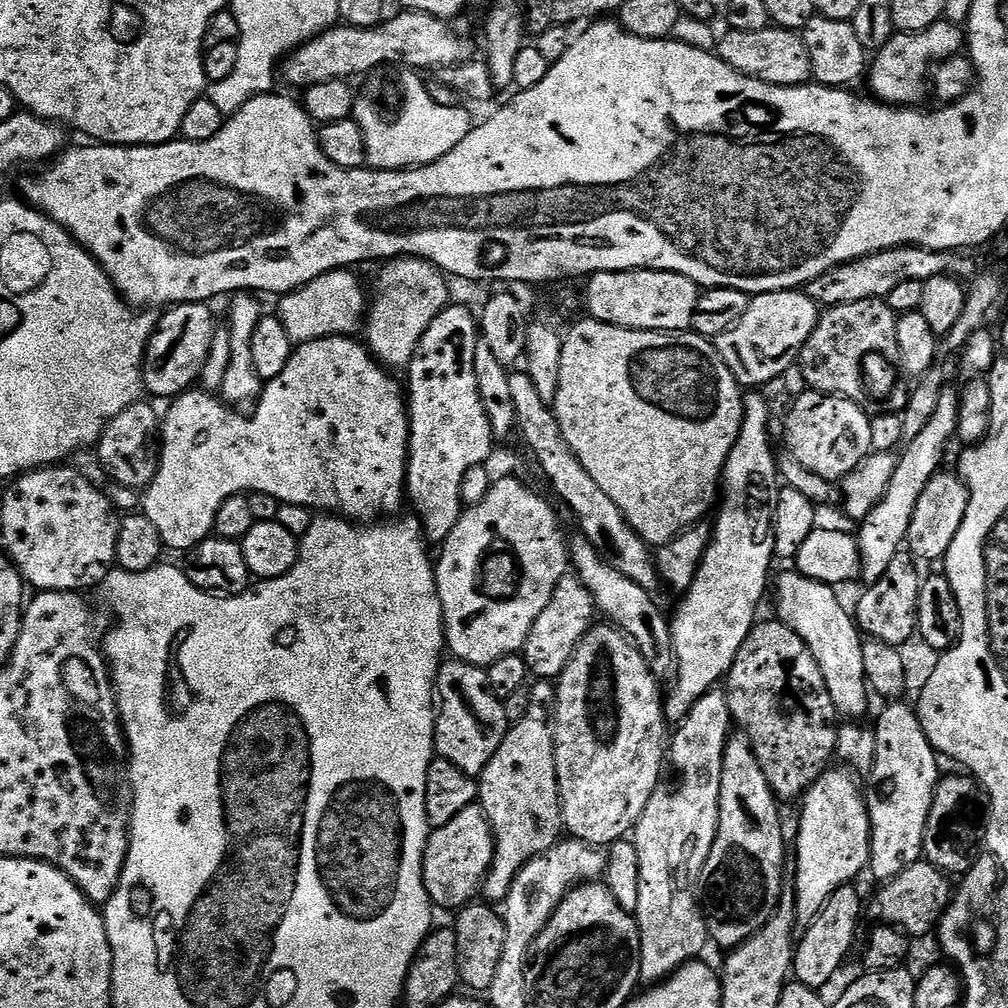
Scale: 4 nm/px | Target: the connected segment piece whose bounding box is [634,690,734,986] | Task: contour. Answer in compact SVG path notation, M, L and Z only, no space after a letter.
M713 690L708 692L688 711L688 717L679 721L680 728L671 733L670 736L670 768L676 771L676 785L673 788L661 786L654 790L650 802L646 802L646 810L642 810L642 818L636 824L634 829L634 843L638 850L638 906L635 910L636 925L640 928L640 979L645 985L652 986L661 980L667 980L673 972L677 972L682 965L687 964L689 960L697 959L701 955L700 951L704 947L709 947L710 937L708 927L704 921L703 911L698 907L698 881L700 871L706 866L706 858L710 858L710 850L714 846L714 838L718 834L718 822L720 821L720 791L722 790L722 762L724 761L724 749L728 747L730 731L734 721L728 710L728 698L723 691Z

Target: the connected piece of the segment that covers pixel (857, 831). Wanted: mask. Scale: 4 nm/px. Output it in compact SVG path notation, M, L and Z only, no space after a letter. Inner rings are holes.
M847 766L829 767L810 785L802 797L804 809L800 812L800 829L796 832L796 927L803 930L811 926L814 918L839 888L851 885L860 871L868 868L870 858L870 818L868 801L862 780Z

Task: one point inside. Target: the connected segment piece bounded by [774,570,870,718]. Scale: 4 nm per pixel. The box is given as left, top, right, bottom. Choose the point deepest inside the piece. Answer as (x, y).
(812, 609)

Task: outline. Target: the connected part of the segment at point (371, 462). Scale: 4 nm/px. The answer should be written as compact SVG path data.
M328 336L320 340L301 343L293 351L290 362L286 362L286 370L278 374L278 378L267 381L258 397L256 409L245 424L228 424L229 405L219 395L207 390L189 390L180 393L171 401L168 408L168 528L160 528L160 538L165 549L173 548L181 554L187 553L206 539L214 529L214 518L218 514L218 506L226 502L226 498L250 492L270 494L281 505L297 504L300 508L320 508L324 514L339 514L353 522L372 522L385 514L396 514L401 511L400 503L406 500L406 477L408 475L408 405L402 384L391 380L389 373L378 363L375 356L363 343L348 336Z

